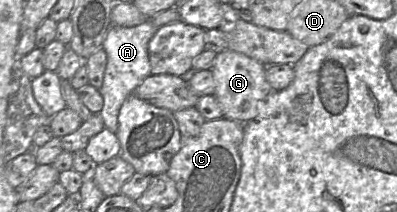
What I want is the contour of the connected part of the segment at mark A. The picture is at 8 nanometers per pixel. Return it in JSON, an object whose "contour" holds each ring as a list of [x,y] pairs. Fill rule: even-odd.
{"contour":[[[149,20],[134,26],[120,27],[112,25],[102,45],[107,55],[107,65],[103,84],[99,92],[103,97],[103,108],[100,117],[107,129],[116,133],[118,130],[118,114],[125,99],[151,75],[151,66],[148,54],[148,43],[159,27]]]}

